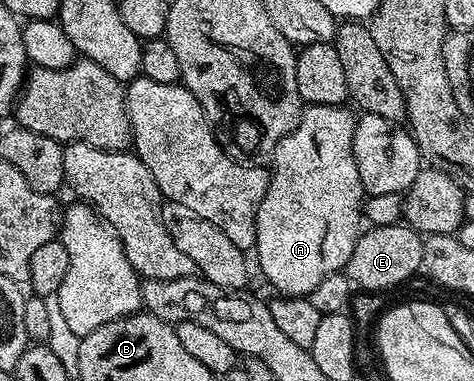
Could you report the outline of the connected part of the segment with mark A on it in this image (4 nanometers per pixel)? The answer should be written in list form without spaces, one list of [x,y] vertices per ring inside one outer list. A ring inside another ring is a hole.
[[[313,104],[303,109],[303,115],[299,117],[299,124],[286,136],[285,139],[278,141],[275,148],[275,172],[270,173],[271,184],[267,187],[265,198],[257,210],[257,234],[255,235],[254,251],[261,262],[261,270],[265,274],[267,284],[275,287],[274,290],[280,296],[305,296],[313,290],[329,274],[342,272],[347,267],[349,258],[353,254],[353,246],[359,241],[361,227],[361,209],[365,199],[365,193],[361,186],[361,178],[357,174],[357,162],[353,158],[353,134],[355,133],[355,122],[357,116],[350,107],[334,104],[333,106],[321,106]]]

